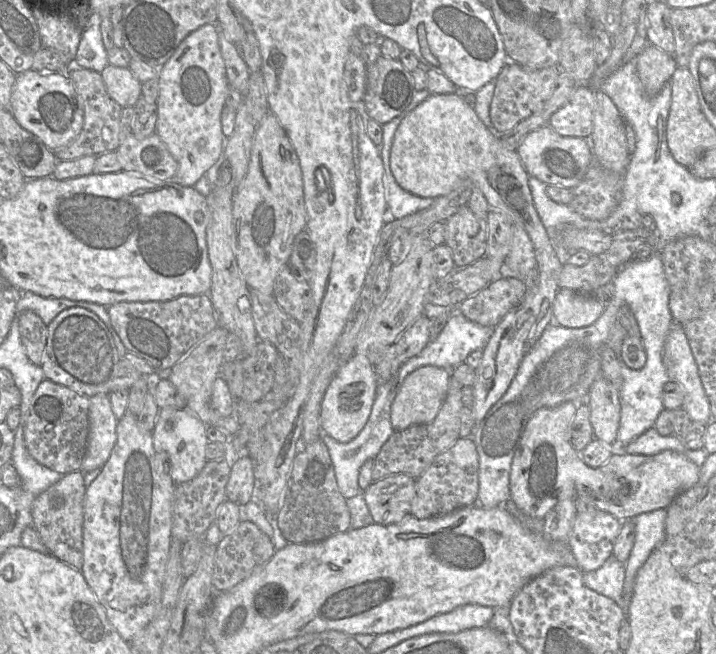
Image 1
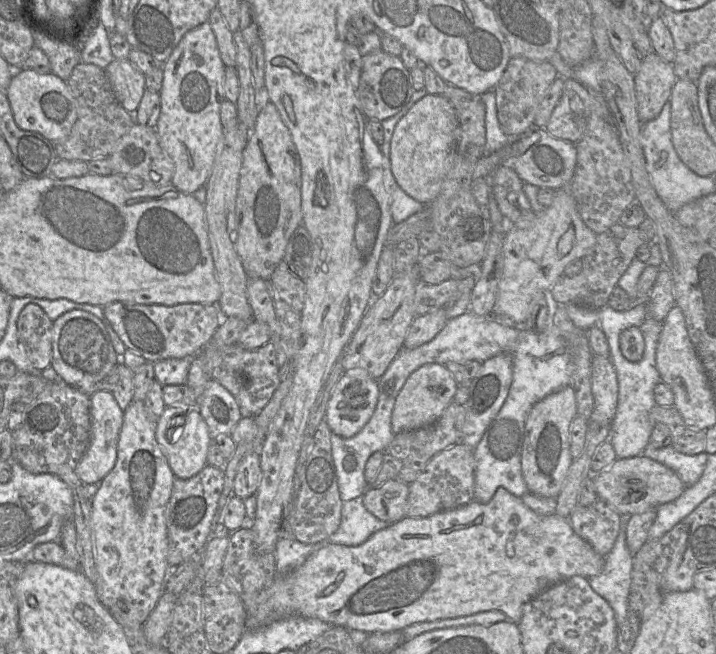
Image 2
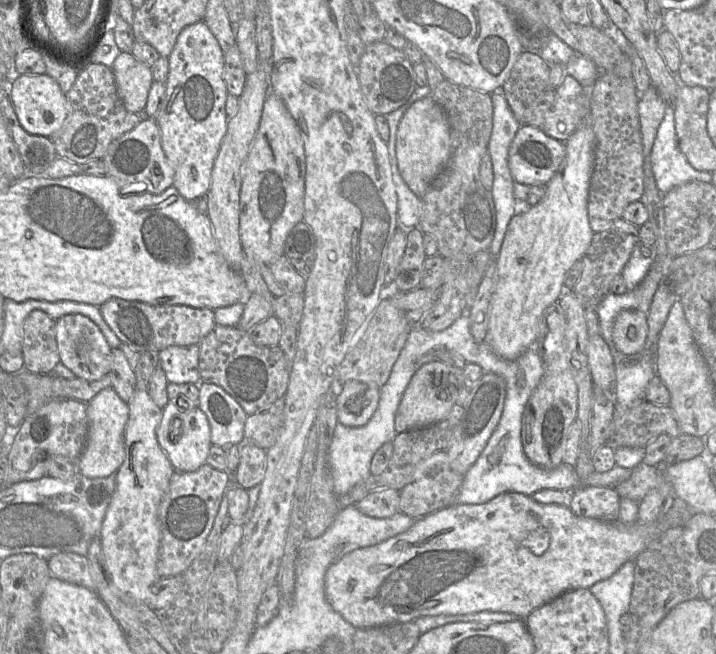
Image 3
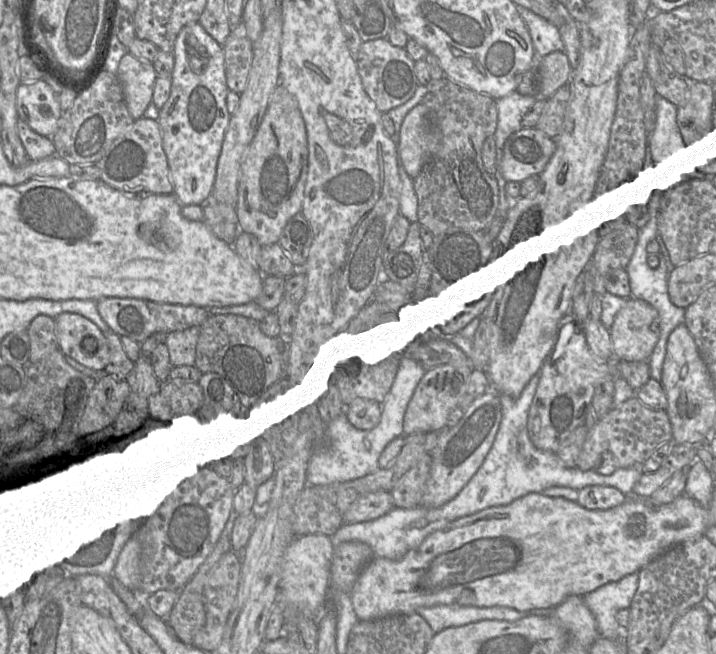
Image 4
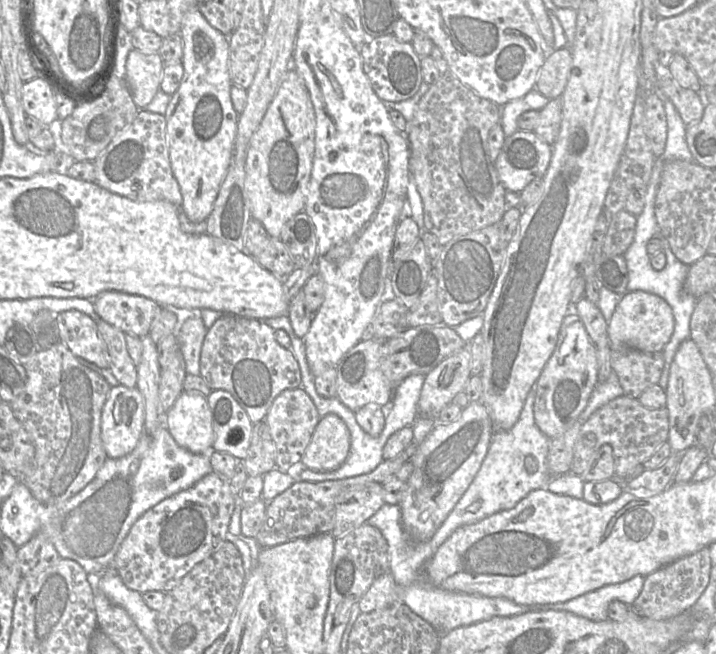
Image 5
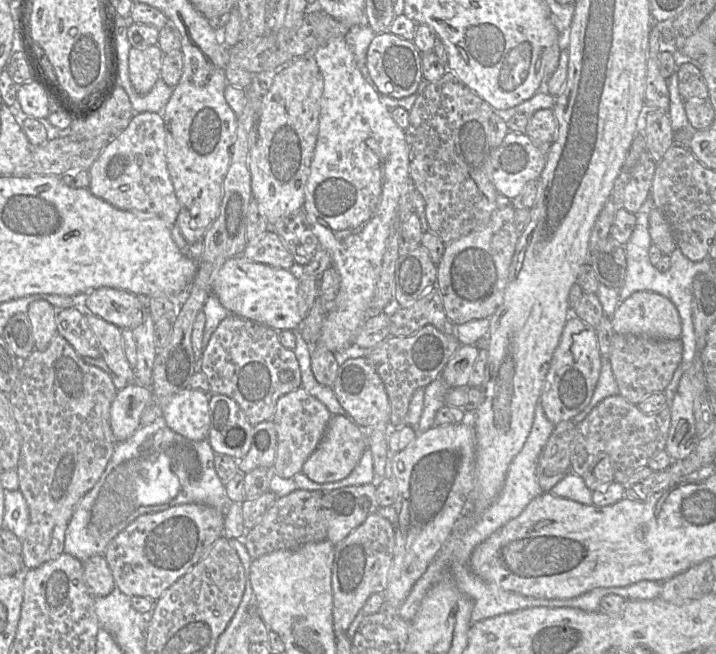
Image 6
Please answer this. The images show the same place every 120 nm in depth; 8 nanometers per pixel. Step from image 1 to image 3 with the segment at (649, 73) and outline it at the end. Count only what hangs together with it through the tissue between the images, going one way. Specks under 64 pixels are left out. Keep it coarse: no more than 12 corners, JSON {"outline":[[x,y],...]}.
{"outline":[[650,86],[639,93],[643,155],[651,155],[668,103]]}

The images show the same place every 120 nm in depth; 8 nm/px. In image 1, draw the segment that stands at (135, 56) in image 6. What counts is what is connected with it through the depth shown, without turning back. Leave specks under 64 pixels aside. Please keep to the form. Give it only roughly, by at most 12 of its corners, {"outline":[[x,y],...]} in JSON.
{"outline":[[108,64],[100,75],[112,100],[134,107],[141,83],[128,67]]}

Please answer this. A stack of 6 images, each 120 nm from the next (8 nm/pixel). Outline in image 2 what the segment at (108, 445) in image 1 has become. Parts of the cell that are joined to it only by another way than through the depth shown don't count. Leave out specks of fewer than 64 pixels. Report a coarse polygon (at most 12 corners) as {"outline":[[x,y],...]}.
{"outline":[[90,396],[89,446],[74,471],[99,484],[115,466],[124,411]]}

